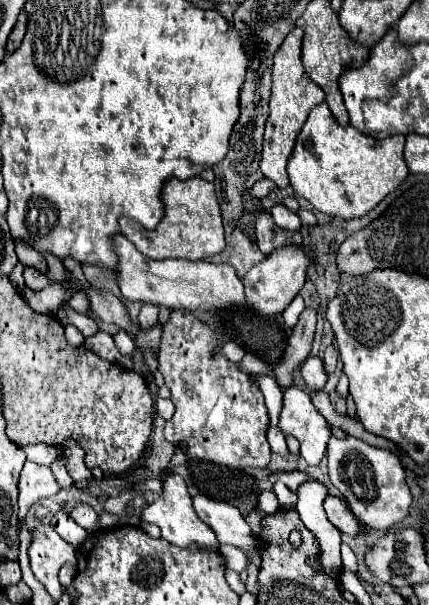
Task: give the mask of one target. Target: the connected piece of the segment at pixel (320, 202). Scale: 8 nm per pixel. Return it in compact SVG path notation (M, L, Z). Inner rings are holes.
M325 102L317 104L301 128L287 162L289 182L297 196L307 198L317 210L345 220L371 212L409 174L403 160L405 136L383 140L361 134L351 124L339 126Z

